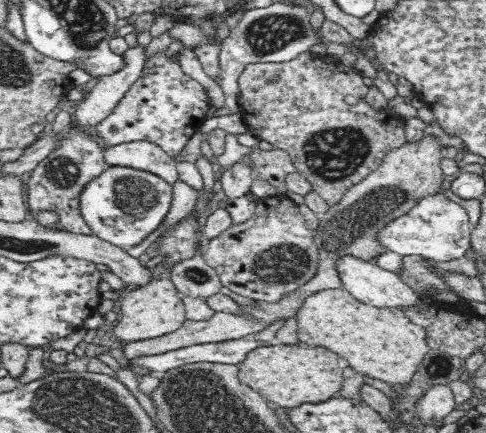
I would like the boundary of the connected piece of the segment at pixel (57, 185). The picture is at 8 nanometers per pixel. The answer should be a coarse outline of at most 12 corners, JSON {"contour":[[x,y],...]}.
{"contour":[[60,111],[59,147],[31,171],[27,204],[91,236],[79,197],[107,165],[99,144]]}

